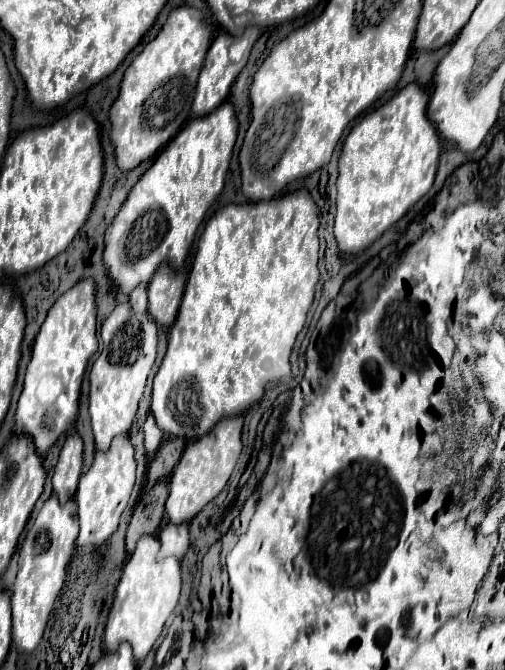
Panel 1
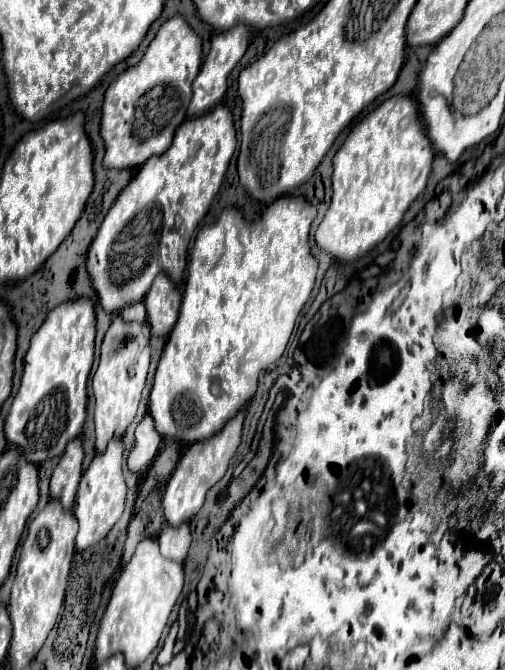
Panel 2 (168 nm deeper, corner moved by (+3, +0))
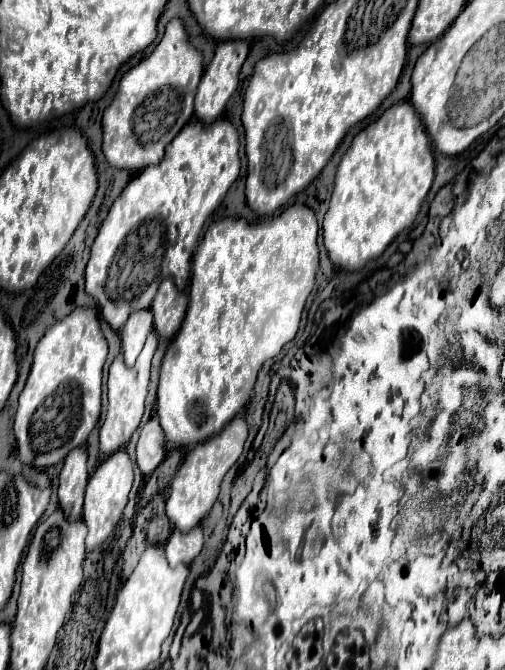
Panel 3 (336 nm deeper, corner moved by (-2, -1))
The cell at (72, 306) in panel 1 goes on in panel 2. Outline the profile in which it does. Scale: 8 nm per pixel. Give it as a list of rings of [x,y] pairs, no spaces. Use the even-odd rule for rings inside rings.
[[[86,297],[60,303],[32,335],[24,359],[24,375],[18,395],[6,417],[6,439],[18,445],[28,461],[42,463],[64,453],[70,439],[78,437],[86,419],[86,379],[94,361],[96,315]]]

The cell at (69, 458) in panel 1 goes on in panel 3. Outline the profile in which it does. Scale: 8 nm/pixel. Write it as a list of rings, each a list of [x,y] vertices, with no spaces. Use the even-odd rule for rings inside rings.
[[[79,446],[67,454],[63,470],[59,474],[59,504],[65,516],[71,518],[71,522],[81,520],[87,480],[87,452],[83,446]]]

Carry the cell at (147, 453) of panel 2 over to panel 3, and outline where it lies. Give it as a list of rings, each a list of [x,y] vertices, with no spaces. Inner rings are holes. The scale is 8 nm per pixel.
[[[153,416],[141,430],[139,442],[137,442],[137,464],[139,470],[149,476],[159,462],[165,456],[165,434],[161,430],[161,424],[157,416]]]

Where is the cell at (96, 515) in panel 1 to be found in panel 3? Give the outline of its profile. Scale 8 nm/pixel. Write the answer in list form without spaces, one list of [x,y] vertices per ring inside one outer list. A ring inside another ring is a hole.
[[[119,450],[119,452],[111,454],[109,458],[105,458],[99,464],[99,468],[95,470],[95,474],[89,478],[87,494],[85,494],[85,506],[83,506],[83,522],[89,528],[87,542],[85,542],[89,552],[99,548],[109,538],[109,534],[115,530],[117,522],[121,520],[123,508],[127,504],[131,484],[133,484],[133,466],[131,466],[131,460],[129,460],[125,450]]]

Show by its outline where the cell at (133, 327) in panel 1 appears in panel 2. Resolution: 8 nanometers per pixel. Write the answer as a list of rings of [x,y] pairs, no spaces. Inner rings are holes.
[[[120,315],[114,317],[110,329],[104,335],[100,347],[100,363],[92,377],[92,389],[96,397],[96,451],[104,451],[110,439],[122,439],[128,425],[134,421],[140,393],[146,383],[146,373],[150,365],[150,325],[126,323]]]

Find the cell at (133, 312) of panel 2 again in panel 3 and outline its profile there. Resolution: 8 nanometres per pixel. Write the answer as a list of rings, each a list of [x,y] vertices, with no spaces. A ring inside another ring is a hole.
[[[137,310],[129,316],[127,324],[121,330],[121,348],[123,348],[123,356],[125,362],[129,366],[133,366],[133,362],[137,360],[147,334],[153,330],[153,314],[151,310]]]

